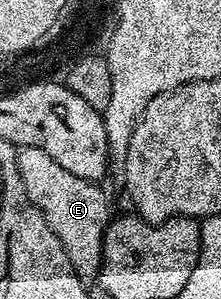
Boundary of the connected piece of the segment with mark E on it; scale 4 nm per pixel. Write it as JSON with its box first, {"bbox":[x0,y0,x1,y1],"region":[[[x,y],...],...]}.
{"bbox":[16,147,110,280],"region":[[[23,147],[16,155],[16,163],[26,196],[40,209],[54,236],[62,240],[62,248],[66,248],[76,275],[85,280],[95,279],[100,272],[104,233],[110,221],[108,198],[99,190],[101,187],[82,176],[74,176],[74,172],[66,172],[66,168],[46,156],[42,148]]]}

